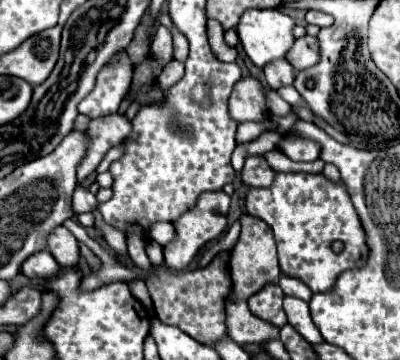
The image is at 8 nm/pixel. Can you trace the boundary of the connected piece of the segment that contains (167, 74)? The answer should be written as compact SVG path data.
M170 60L166 66L164 66L164 70L162 70L162 74L156 78L156 86L158 88L170 88L176 80L180 80L184 76L184 64L182 62L178 62L178 60Z

